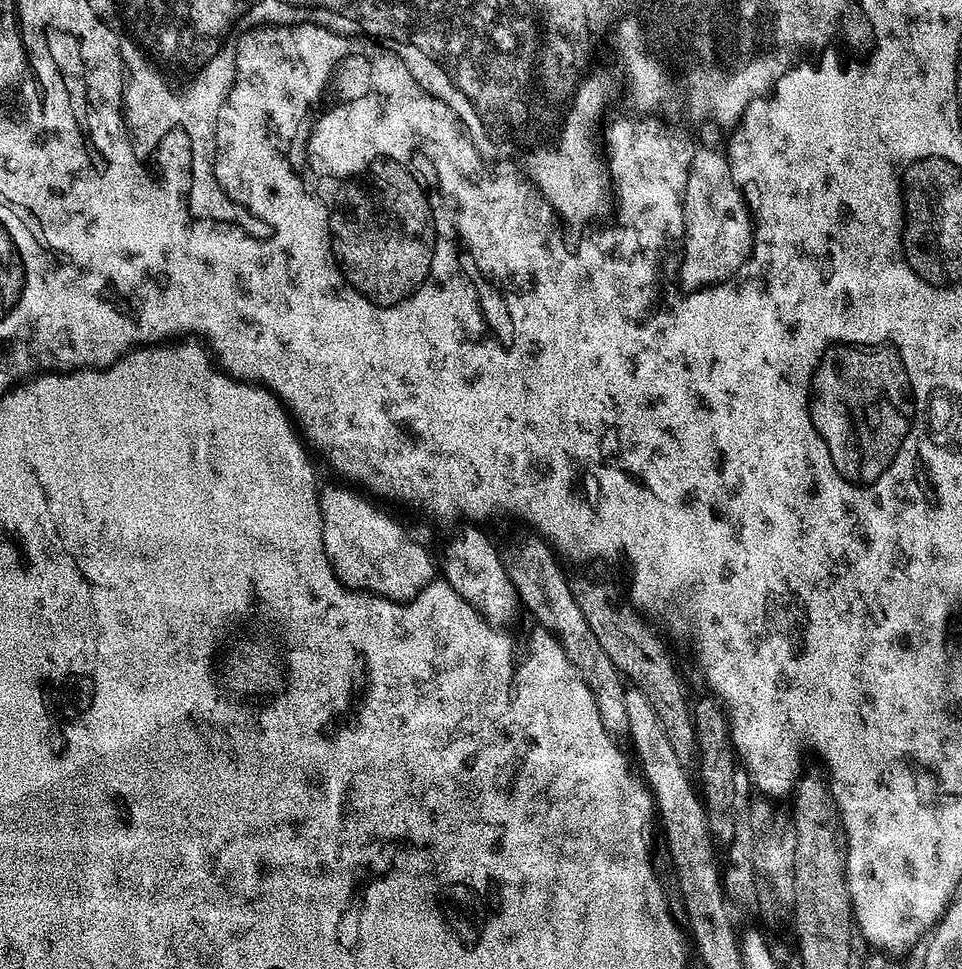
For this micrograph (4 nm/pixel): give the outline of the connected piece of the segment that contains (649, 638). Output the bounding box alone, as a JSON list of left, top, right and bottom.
[571,576,697,762]

